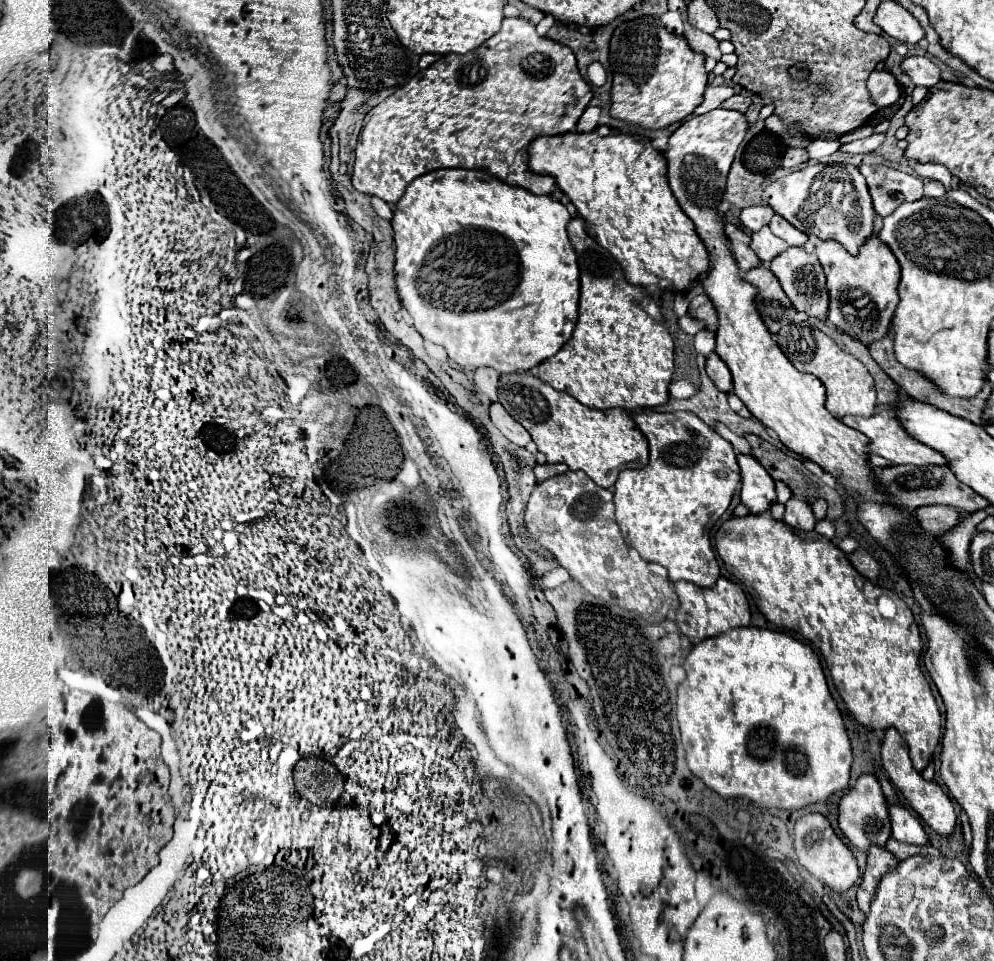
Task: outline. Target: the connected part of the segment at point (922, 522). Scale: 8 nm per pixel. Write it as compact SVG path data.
M921 506L913 510L913 518L919 522L919 526L931 534L941 534L953 528L959 520L959 512L951 506Z

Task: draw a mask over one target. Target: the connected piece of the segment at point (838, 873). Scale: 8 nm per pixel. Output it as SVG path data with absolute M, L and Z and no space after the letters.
M805 814L795 822L795 854L799 864L825 886L835 892L849 890L859 880L859 868L855 856L845 846L845 842L835 834L829 820L823 814Z

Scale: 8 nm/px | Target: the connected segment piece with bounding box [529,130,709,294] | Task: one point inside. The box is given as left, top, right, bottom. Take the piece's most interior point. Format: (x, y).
(619, 184)

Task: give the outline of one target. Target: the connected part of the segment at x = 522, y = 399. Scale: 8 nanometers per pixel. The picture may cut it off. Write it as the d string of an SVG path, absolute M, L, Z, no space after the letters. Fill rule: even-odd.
M521 372L521 374L503 374L499 380L499 402L505 406L505 410L521 422L527 432L531 434L533 442L537 444L539 452L547 456L547 462L565 462L569 470L583 470L597 486L611 488L619 476L621 470L629 468L645 468L649 462L649 446L647 438L641 434L637 424L631 420L629 412L623 408L613 408L613 410L595 410L589 406L583 406L579 400L573 396L555 390L547 382L539 380L531 372Z

